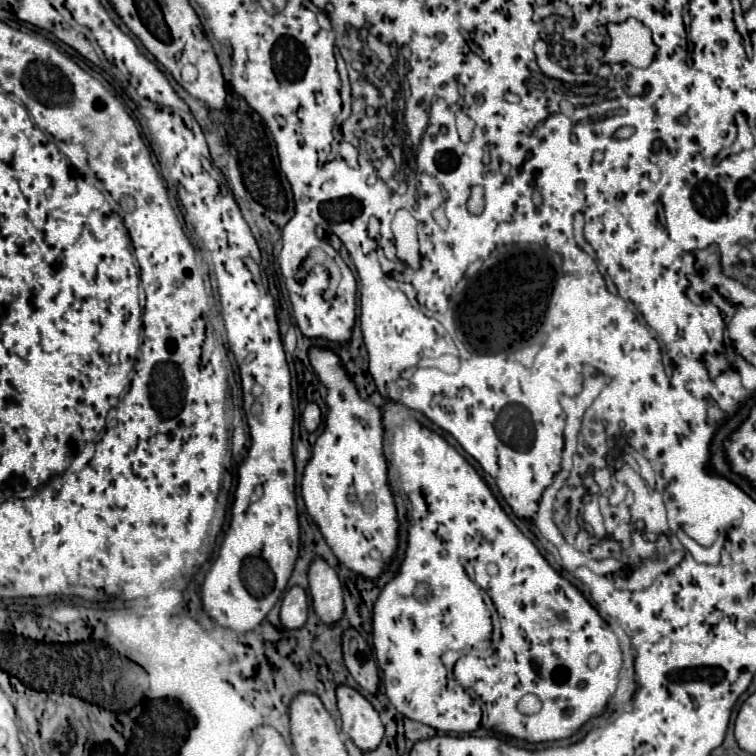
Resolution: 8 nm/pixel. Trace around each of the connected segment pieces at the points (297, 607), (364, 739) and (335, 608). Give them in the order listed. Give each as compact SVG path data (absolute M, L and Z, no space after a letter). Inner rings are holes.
M292 586L280 606L280 620L286 628L302 628L308 618L308 598L300 586Z
M344 684L336 688L336 700L342 716L342 730L352 742L364 750L378 748L384 736L384 724L374 706L358 690Z
M314 558L308 570L308 580L312 606L318 618L326 624L338 622L344 612L344 602L342 602L342 584L336 572L328 566L324 558Z

